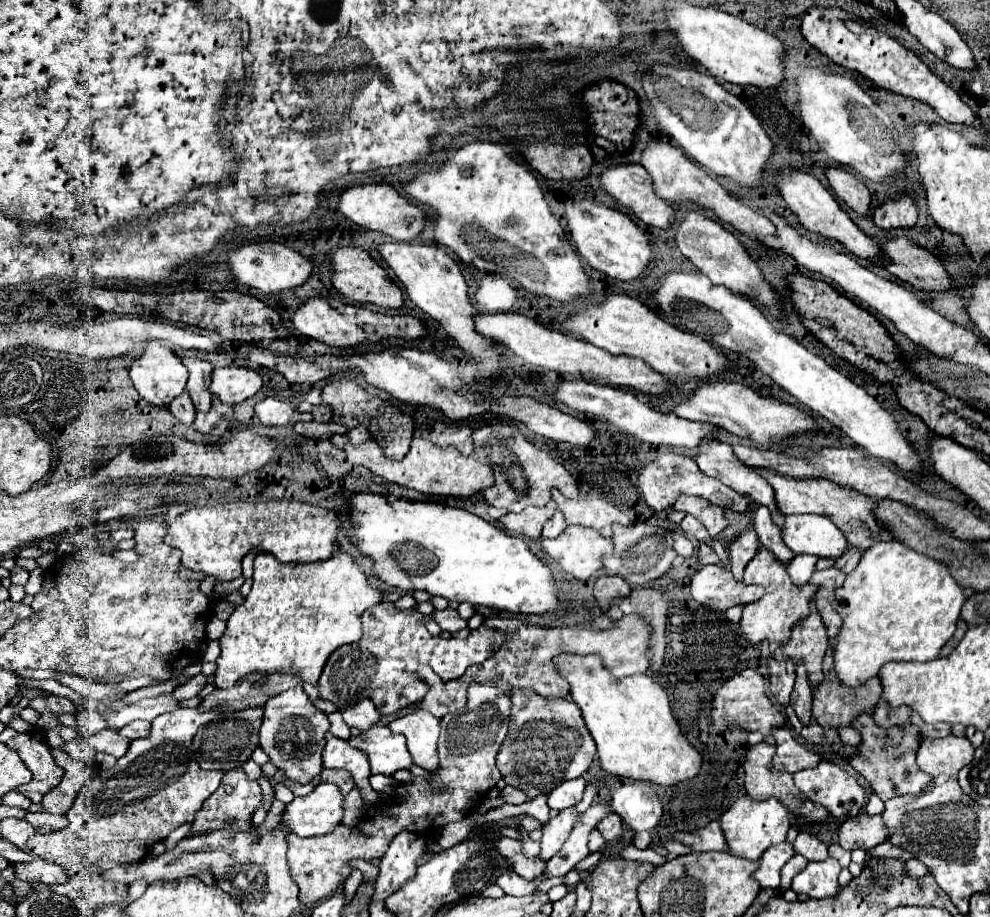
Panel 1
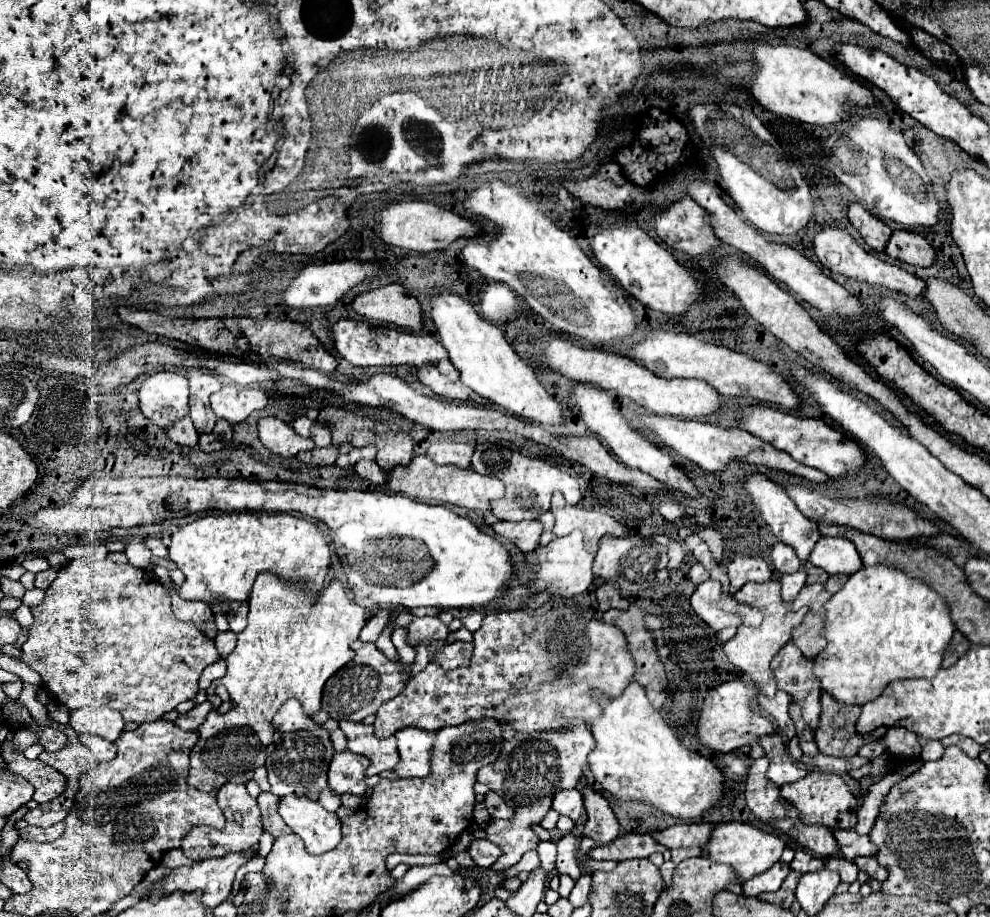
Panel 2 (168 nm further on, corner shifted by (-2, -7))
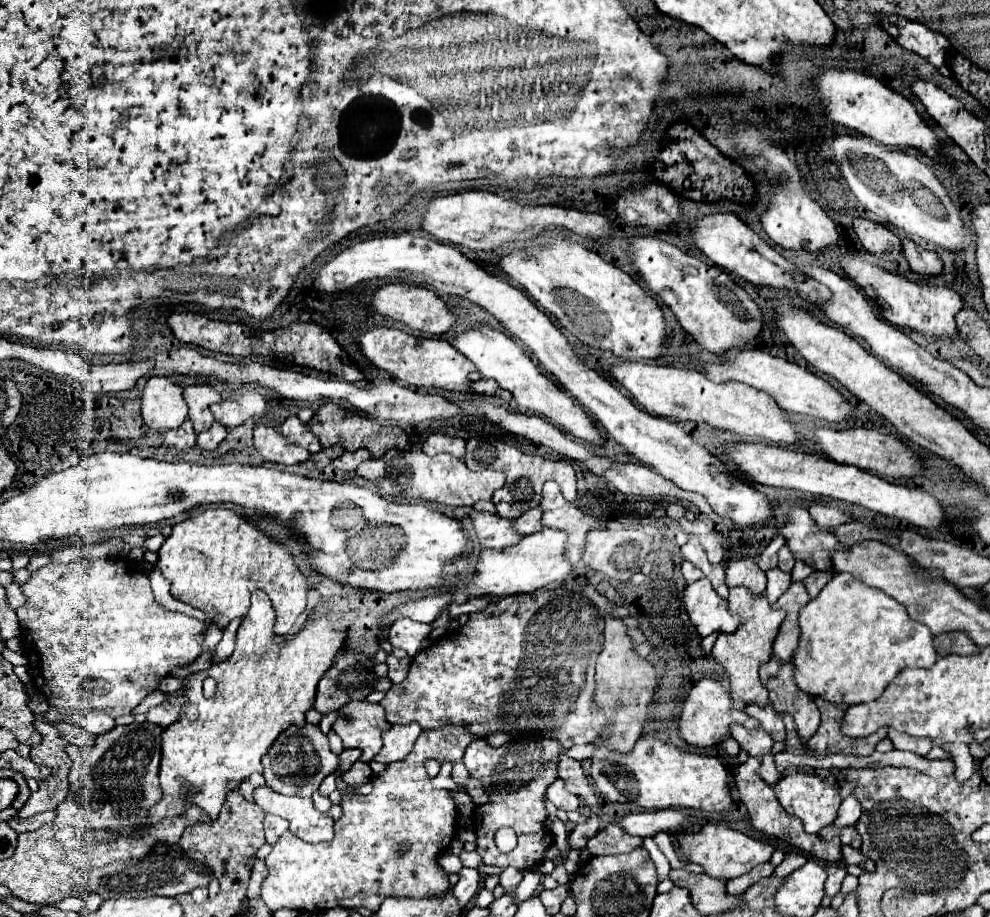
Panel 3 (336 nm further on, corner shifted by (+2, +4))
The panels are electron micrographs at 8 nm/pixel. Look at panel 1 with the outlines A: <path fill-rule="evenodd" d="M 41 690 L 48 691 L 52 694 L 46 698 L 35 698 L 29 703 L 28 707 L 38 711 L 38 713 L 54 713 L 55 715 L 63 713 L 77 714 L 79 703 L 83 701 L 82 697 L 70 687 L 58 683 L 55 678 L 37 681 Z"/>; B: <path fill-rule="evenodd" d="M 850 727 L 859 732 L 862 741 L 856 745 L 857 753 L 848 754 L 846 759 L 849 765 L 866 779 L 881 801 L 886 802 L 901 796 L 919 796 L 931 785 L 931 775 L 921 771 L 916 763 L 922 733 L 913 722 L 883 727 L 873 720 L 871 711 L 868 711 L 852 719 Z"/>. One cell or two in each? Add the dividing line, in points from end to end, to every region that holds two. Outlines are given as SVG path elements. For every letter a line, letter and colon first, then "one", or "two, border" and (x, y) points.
A: two, border (52, 695), (64, 696), (77, 703)
B: one

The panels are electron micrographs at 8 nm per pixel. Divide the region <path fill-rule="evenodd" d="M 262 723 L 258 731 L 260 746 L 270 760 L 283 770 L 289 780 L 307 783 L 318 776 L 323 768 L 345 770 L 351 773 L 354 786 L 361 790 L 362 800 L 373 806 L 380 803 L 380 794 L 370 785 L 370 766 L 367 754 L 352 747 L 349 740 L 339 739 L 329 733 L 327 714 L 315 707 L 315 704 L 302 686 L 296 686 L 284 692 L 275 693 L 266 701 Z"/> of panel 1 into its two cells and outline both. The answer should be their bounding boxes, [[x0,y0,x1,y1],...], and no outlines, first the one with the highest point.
[[258,686,329,783],[322,732,380,806]]

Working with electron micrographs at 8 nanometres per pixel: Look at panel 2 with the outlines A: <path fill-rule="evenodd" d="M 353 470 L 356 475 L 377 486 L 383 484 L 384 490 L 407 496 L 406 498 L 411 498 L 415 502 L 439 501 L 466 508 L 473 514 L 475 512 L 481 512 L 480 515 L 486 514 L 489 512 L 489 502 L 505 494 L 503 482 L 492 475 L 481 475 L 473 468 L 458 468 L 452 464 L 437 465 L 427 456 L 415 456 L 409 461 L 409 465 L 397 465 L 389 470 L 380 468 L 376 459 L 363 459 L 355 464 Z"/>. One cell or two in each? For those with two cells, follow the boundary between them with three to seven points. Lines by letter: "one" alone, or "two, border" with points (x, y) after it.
A: one

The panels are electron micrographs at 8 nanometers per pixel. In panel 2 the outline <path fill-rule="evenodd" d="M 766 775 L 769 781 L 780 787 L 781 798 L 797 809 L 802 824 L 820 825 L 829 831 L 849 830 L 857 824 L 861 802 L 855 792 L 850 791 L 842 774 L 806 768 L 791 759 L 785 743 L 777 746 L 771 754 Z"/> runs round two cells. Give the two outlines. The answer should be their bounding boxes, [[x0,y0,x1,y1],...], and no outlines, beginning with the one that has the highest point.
[[766,744,809,787],[780,768,861,831]]

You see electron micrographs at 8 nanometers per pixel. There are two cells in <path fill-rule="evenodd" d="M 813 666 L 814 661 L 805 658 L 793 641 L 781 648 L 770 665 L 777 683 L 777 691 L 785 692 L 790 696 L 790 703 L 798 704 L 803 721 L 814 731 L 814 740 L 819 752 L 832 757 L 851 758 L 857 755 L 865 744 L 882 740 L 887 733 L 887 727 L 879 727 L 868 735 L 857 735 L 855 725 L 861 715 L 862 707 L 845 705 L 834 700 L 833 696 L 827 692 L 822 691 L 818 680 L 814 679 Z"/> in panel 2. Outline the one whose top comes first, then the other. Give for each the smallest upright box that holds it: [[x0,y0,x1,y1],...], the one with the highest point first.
[[770,641,822,731],[814,691,887,758]]

